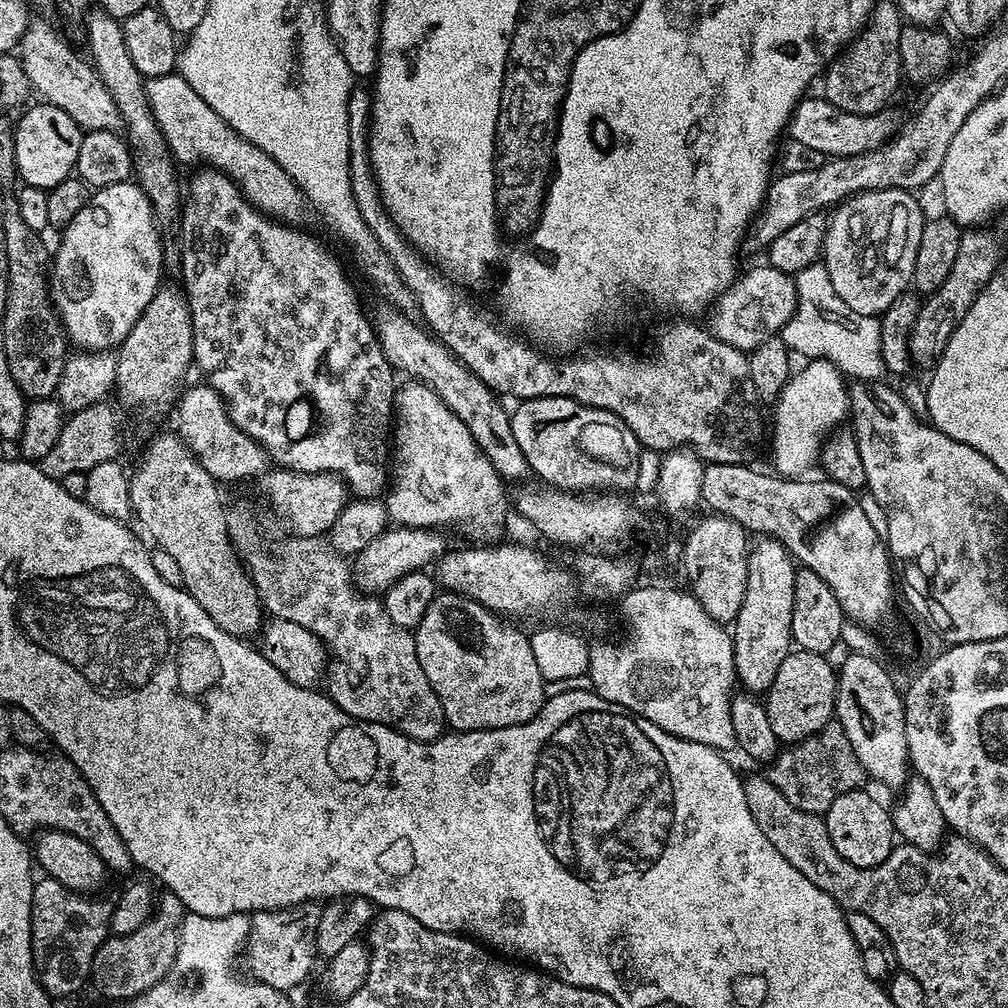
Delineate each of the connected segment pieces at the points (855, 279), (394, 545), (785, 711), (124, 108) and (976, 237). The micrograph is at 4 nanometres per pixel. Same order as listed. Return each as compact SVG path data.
M903 188L860 192L837 205L827 219L822 262L827 266L834 292L856 314L879 317L911 285L914 259L917 258L926 219L926 214L923 214L919 202L913 196L909 189Z
M389 527L378 534L368 546L359 552L354 560L354 580L365 593L376 594L386 590L398 578L411 572L419 572L435 565L436 561L449 551L450 544L444 541L445 533L431 528Z
M793 650L782 662L782 666L778 666L778 674L774 674L774 682L768 687L764 708L770 718L770 727L774 729L777 741L781 745L797 744L799 740L804 740L807 736L812 736L818 730L822 730L827 724L833 723L836 710L836 678L838 672L833 665L832 668L828 665L828 659L827 655L818 652Z
M92 6L82 21L82 27L88 35L87 55L90 57L90 63L96 69L98 78L102 78L106 90L110 90L110 98L114 98L120 116L124 120L123 131L126 133L127 141L135 152L135 183L139 184L146 194L157 225L164 230L175 229L182 211L182 194L181 191L179 194L176 182L177 165L168 151L163 134L158 130L158 122L154 122L154 114L148 105L145 77L141 76L138 66L134 66L130 50L126 50L123 23L106 14L106 10L102 10L99 6Z
M972 226L961 231L958 255L954 257L954 266L950 266L950 274L946 274L946 282L942 282L942 286L938 290L927 293L926 299L920 305L918 322L914 322L914 330L910 330L910 346L908 349L912 355L913 365L917 369L919 367L925 368L925 370L935 368L936 363L942 358L942 350L946 350L946 342L950 342L958 322L962 322L962 318L966 318L966 310L970 310L974 298L987 286L990 278L995 276L1001 263L1000 240L988 229L988 226Z

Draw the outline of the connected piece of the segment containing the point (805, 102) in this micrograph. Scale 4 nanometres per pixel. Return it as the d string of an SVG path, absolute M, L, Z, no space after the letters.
M805 98L797 104L792 116L788 120L787 135L792 135L796 144L809 148L812 152L821 152L821 157L853 156L866 154L870 150L887 144L902 127L902 119L893 110L875 112L869 116L855 116L849 112L841 112L828 100Z

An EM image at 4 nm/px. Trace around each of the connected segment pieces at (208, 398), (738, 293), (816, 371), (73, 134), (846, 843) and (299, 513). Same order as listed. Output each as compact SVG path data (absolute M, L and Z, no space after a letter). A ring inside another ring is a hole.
M198 384L181 393L176 404L176 434L200 457L202 466L219 483L261 475L268 466L267 452L256 440L238 430L228 416L227 404L212 387Z
M763 267L752 268L745 276L743 273L723 294L716 297L707 313L707 331L722 342L741 348L746 354L772 336L780 336L783 328L793 323L797 313L795 279L777 268Z
M812 360L804 369L793 371L788 385L775 401L776 421L772 424L772 464L777 473L785 478L800 478L807 468L817 467L824 441L835 424L849 419L849 385L839 368L831 360Z
M36 102L33 108L23 109L24 117L14 124L14 158L19 179L35 188L49 189L73 175L82 130L58 106Z
M868 790L847 792L832 799L832 805L822 816L826 830L830 834L830 842L834 842L834 850L846 858L846 862L854 862L859 868L873 868L891 854L894 847L894 829L892 813L883 808Z
M272 471L261 475L258 482L264 487L269 502L292 523L291 531L295 535L318 536L327 533L350 501L348 485L331 472Z

